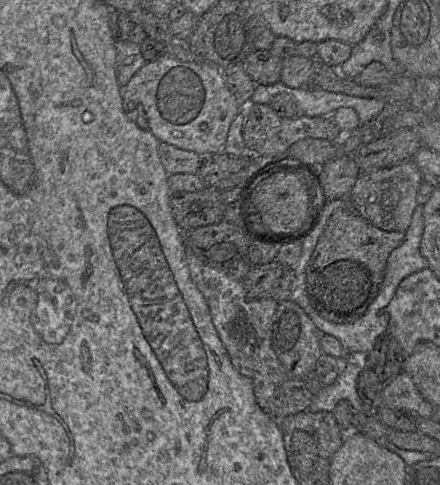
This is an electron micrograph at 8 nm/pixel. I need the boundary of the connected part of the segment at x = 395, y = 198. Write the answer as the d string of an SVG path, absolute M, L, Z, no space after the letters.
M412 160L373 172L361 172L348 194L348 203L377 228L405 232L418 205L416 192L422 182L422 175Z

